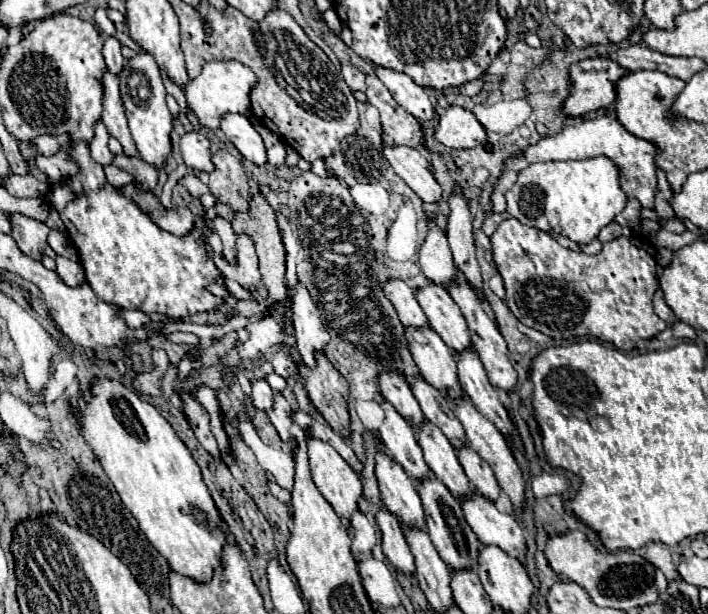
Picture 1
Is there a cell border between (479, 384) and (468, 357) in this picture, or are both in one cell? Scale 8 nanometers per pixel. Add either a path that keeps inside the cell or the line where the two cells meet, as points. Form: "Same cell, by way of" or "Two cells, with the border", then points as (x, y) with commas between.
Same cell, by way of (472, 371)

